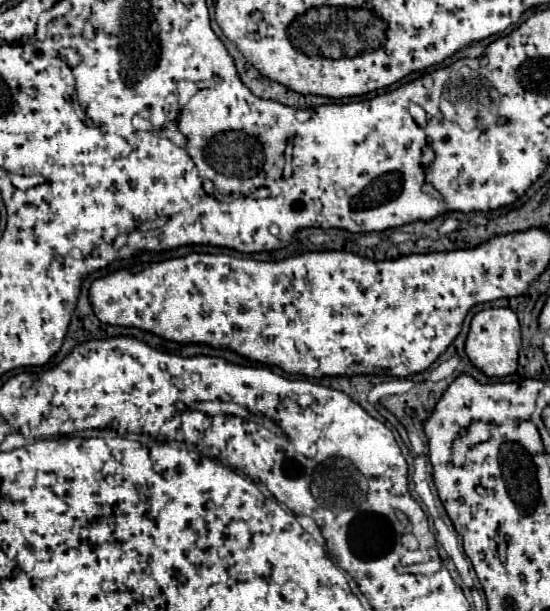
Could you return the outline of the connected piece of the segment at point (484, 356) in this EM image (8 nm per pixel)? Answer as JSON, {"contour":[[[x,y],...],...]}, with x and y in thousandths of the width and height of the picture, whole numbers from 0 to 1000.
{"contour":[[[884,504],[858,520],[855,543],[847,553],[847,583],[855,592],[873,602],[884,615],[924,615],[942,599],[945,573],[945,527],[938,511],[927,504]]]}

